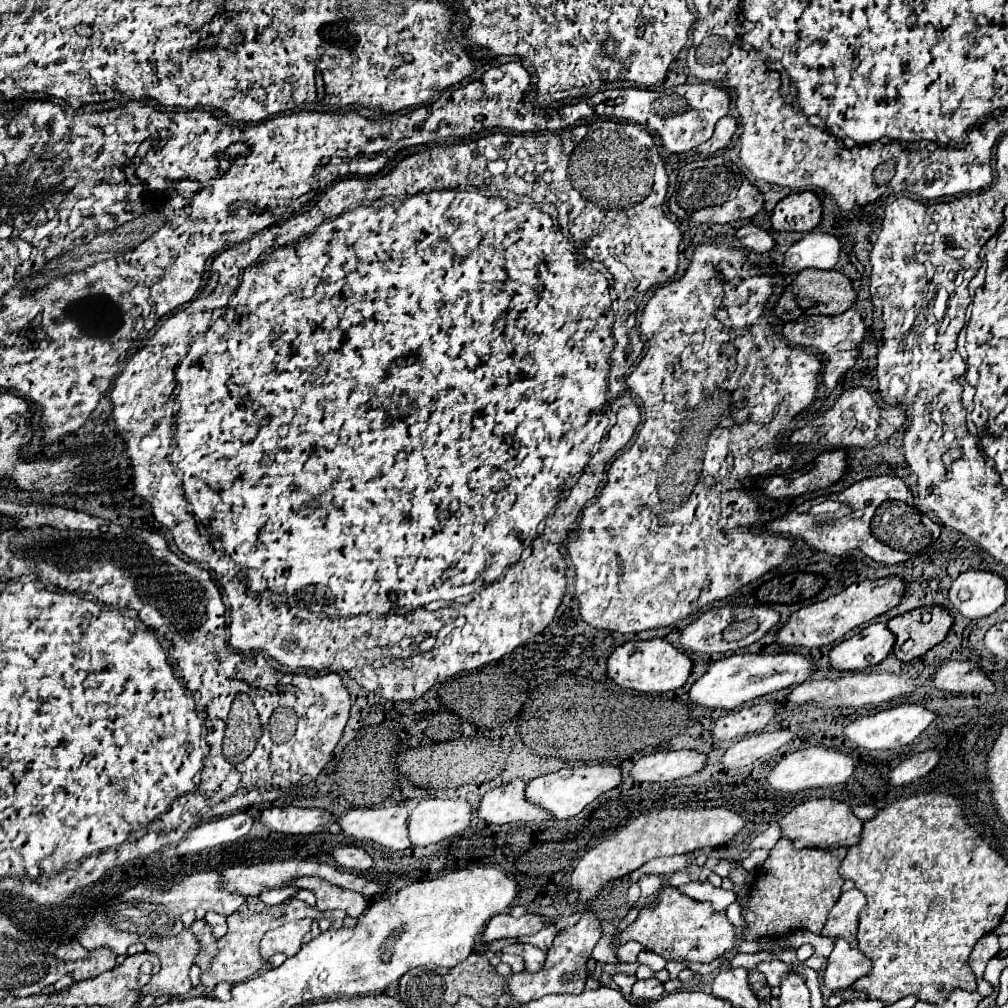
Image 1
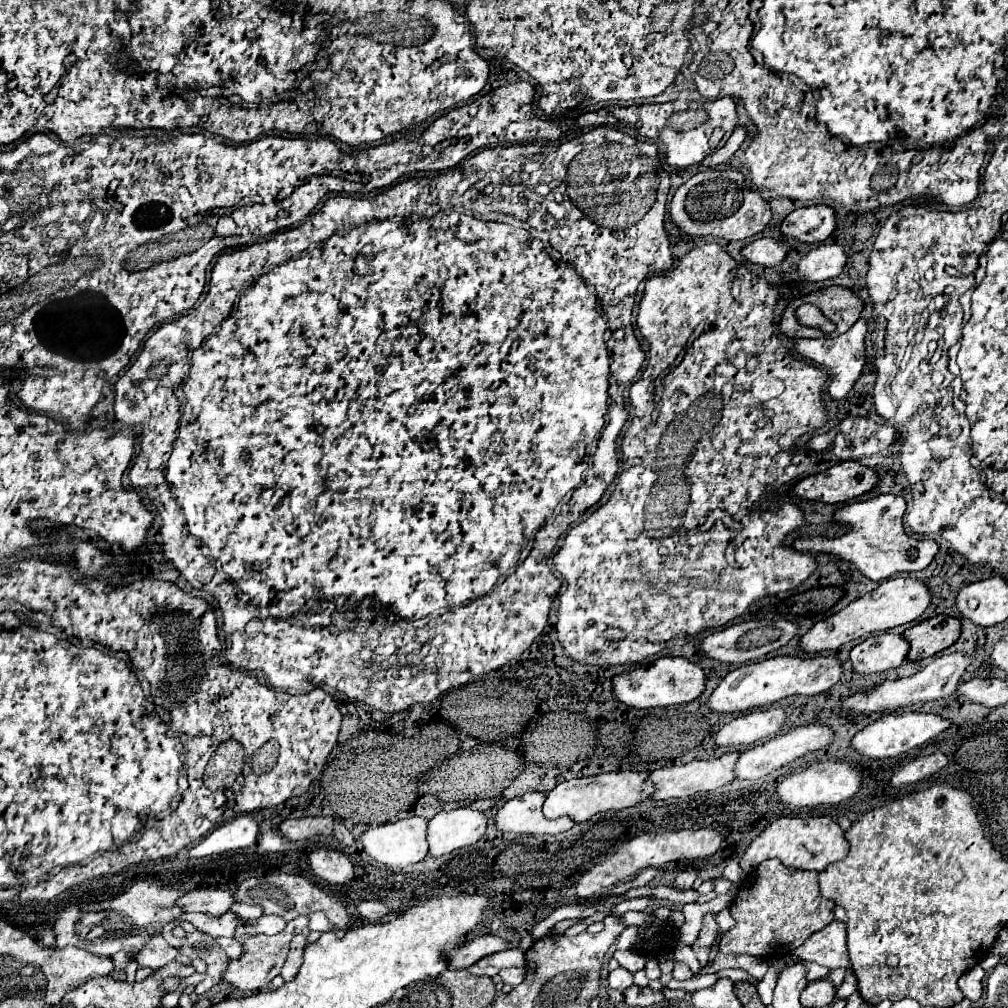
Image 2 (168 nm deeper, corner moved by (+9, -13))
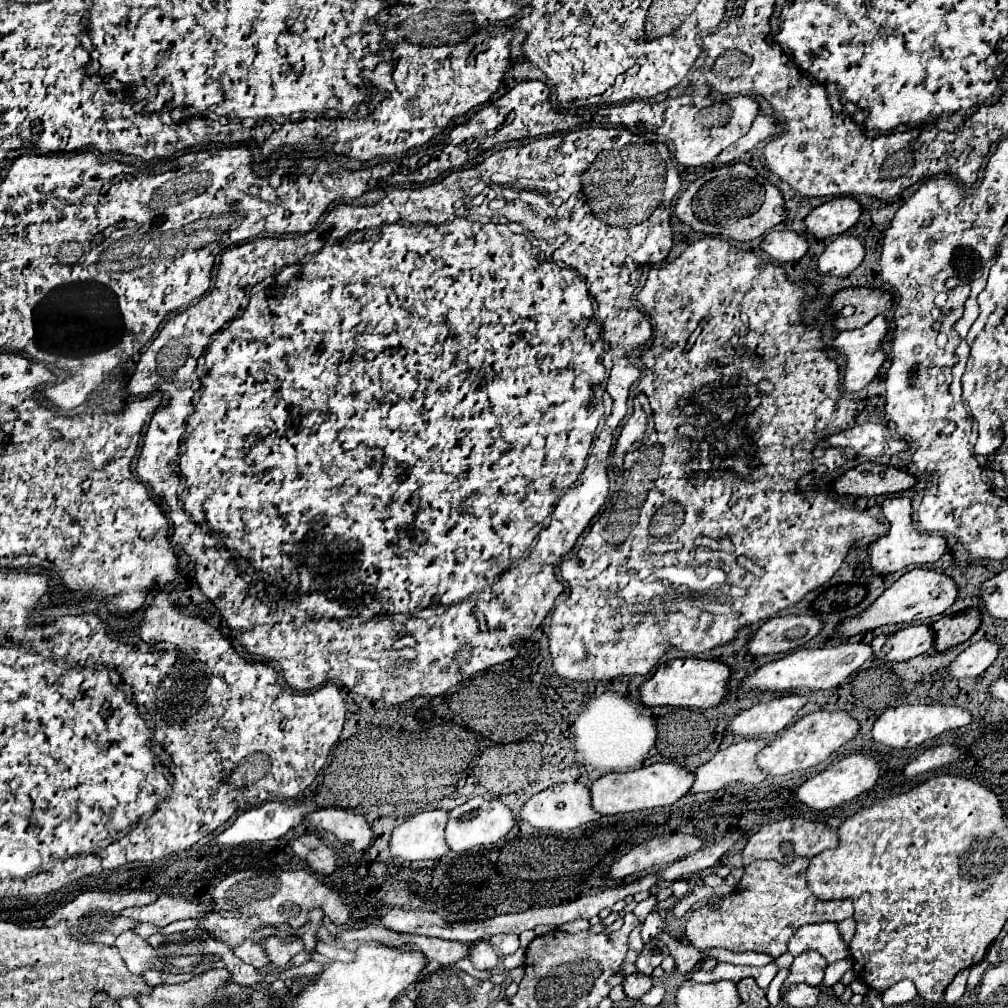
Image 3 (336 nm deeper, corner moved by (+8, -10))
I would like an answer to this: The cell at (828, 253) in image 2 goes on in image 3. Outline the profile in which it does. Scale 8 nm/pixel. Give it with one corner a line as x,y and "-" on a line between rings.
836,236
818,258
818,268
822,274
832,276
846,276
856,270
866,254
864,240
854,236

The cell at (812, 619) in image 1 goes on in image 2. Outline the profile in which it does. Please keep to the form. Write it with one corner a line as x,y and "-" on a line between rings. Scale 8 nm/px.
893,577
883,581
877,589
865,593
863,597
851,601
847,607
837,611
831,617
825,617
817,621
801,639
799,647
805,653
819,653
819,651
837,651
841,645
847,641
859,639
867,633
877,633
877,631
889,631
893,627
899,627
903,623
915,621
927,607
929,607
929,591
923,583
915,581
913,577

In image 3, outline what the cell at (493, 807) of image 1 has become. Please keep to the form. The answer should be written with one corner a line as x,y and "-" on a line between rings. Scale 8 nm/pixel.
556,784
550,786
546,790
542,790
540,794
532,796
522,812
520,818
524,822
528,822
534,828
546,828
546,830
558,830
558,832
568,832
574,830
582,824
588,822
596,822
600,820
600,814
592,808
592,800
590,800
590,788
584,784

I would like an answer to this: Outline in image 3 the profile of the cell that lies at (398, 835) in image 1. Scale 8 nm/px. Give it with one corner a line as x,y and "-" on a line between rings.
426,810
398,828
394,828
390,838
390,852
402,860
428,860
442,858
450,846
444,838
444,828
448,822
448,812

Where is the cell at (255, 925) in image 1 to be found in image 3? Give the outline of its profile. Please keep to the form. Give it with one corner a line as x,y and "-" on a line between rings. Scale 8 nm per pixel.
268,938
268,940
262,942
262,948
264,948
264,952
268,954
272,966
276,966
276,968
284,968
296,952
304,950
304,944
302,944
302,940
290,942
290,944
282,944
280,940

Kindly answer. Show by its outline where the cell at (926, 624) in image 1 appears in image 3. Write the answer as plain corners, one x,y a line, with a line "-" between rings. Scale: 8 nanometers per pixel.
968,608
964,612
952,614
952,616
944,616
938,622
932,624
934,632
936,632
936,650
948,650
956,644
966,642
980,626
982,618
980,618
980,610
978,608

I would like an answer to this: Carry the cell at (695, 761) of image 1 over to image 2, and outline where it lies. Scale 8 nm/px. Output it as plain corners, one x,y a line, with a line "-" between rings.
727,753
713,761
691,761
685,765
673,765
655,769
649,773
653,783
653,799
689,797
701,791
711,791
733,781
733,765
739,753

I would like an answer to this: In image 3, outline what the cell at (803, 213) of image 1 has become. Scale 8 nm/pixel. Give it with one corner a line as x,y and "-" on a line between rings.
834,198
814,208
806,218
806,226
816,238
830,238
852,228
858,222
860,214
862,206
858,200

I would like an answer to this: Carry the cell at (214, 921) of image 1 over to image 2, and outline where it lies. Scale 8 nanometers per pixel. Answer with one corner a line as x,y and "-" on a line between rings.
217,937
217,943
225,949
225,953
231,957
231,959
237,959
241,957
241,945
235,941
235,939
227,939
227,937

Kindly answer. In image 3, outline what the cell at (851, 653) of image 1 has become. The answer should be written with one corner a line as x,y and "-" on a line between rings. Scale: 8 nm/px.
914,624
896,634
880,634
872,640
874,656
888,662
904,662
934,646
934,630
926,624

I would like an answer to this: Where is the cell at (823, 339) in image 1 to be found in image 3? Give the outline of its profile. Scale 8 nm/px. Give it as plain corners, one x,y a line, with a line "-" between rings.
876,316
864,328
840,332
834,340
834,350
846,356
844,386
848,392
862,390
876,378
880,366
886,362
886,354
880,352
886,332
886,316

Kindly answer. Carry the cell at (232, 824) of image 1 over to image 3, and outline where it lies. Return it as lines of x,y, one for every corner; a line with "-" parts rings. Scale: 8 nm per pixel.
280,800
262,804
260,808
250,808
238,814
230,828
216,836
218,844
246,844
246,842
266,842
284,836
290,828
300,826
306,814
326,806
300,804
286,806

